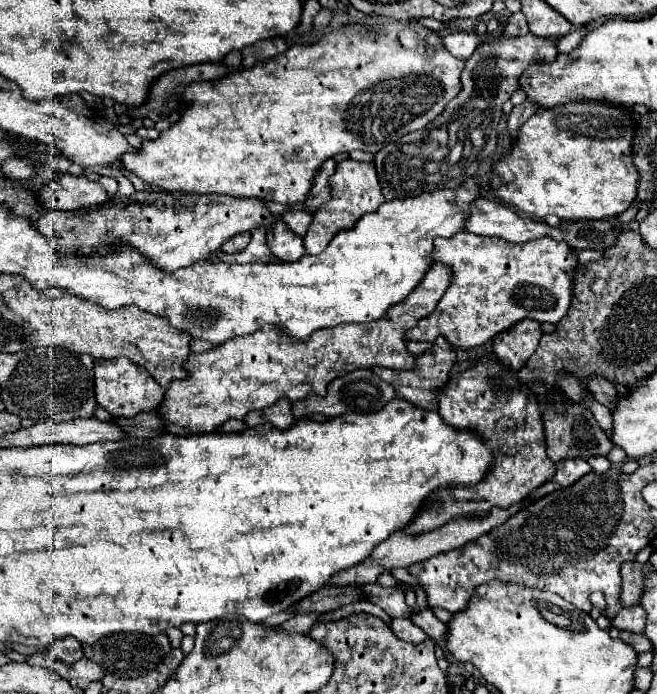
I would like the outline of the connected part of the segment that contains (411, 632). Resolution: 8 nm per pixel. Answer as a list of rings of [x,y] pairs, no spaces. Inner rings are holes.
[[[391,619],[389,629],[393,631],[395,637],[399,637],[401,641],[409,641],[409,643],[421,643],[427,637],[423,629],[413,625],[411,619]]]

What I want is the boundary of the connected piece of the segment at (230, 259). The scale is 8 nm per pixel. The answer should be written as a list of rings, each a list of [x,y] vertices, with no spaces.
[[[257,227],[253,231],[251,243],[235,253],[223,253],[219,251],[213,259],[215,261],[223,261],[223,263],[277,263],[279,259],[275,259],[275,255],[271,253],[271,249],[267,247],[266,241],[267,230],[263,227]]]

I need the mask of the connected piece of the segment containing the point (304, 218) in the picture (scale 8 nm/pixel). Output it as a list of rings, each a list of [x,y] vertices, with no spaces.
[[[289,209],[289,211],[285,211],[285,213],[281,215],[281,219],[283,219],[299,237],[305,237],[307,227],[309,227],[313,215],[307,213],[307,211],[303,211],[303,209]]]

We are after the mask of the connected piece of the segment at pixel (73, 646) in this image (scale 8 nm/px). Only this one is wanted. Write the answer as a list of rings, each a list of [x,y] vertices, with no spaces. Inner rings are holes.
[[[65,637],[65,639],[55,641],[49,649],[51,649],[51,653],[53,653],[57,659],[61,659],[63,663],[69,663],[69,665],[75,663],[75,661],[79,661],[79,659],[83,657],[81,643],[75,641],[75,639],[71,639],[71,637]]]

